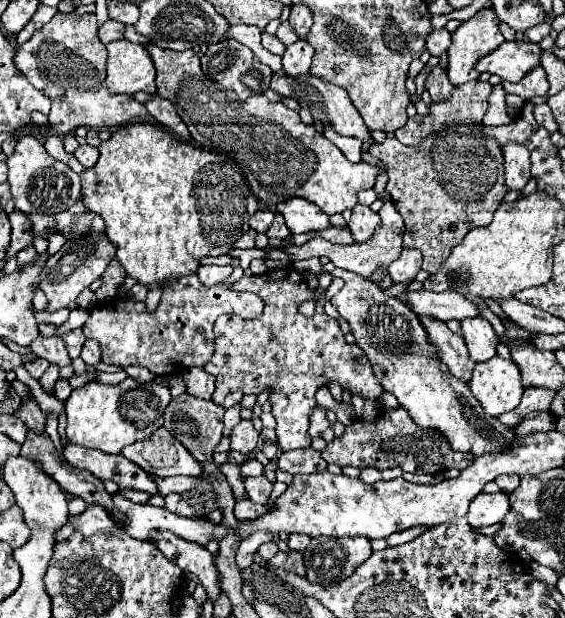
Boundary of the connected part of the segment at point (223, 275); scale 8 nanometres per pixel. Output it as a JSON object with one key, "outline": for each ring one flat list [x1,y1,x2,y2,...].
{"outline":[[201,266,197,276,199,276,203,286,211,288,211,286,221,284,223,280,227,280,231,272,233,272,233,266]]}

